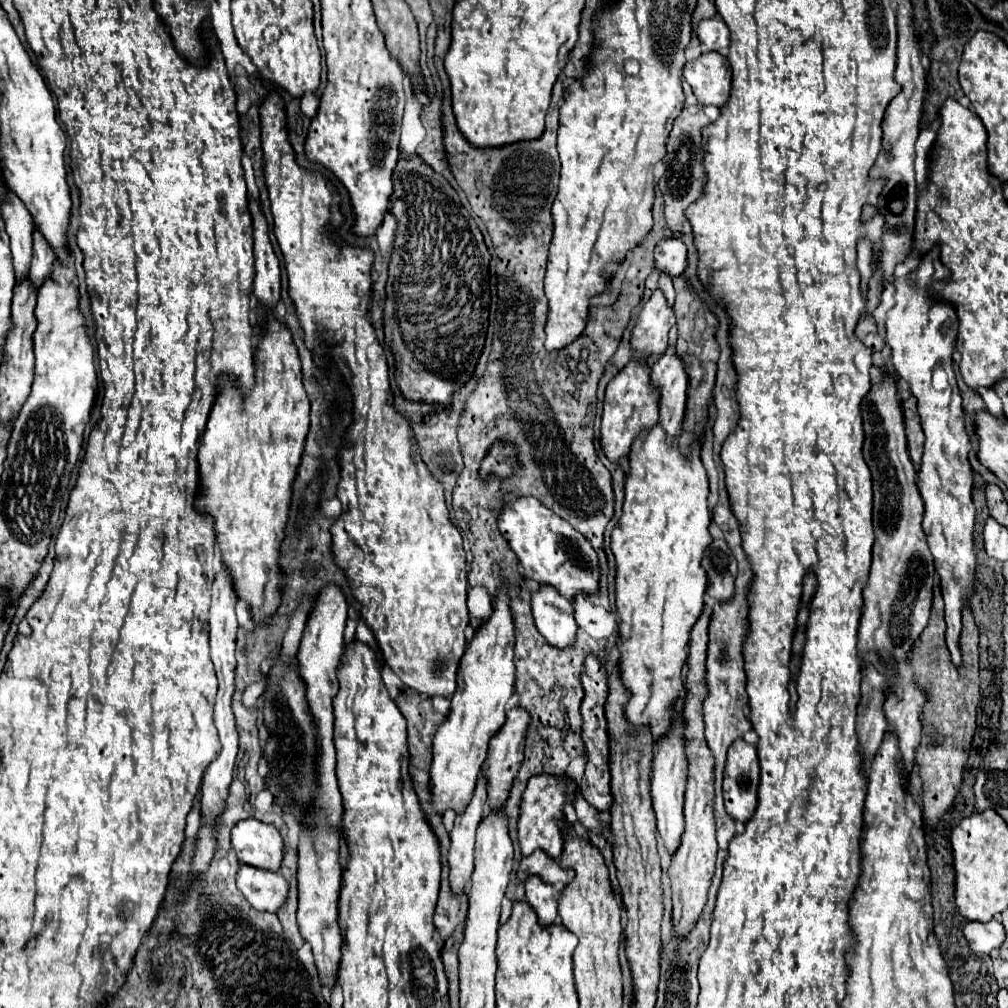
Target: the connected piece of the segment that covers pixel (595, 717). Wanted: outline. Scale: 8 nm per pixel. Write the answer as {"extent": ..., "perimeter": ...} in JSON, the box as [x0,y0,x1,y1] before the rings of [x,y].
{"extent":[579,655,613,811],"perimeter":[[[589,655],[585,663],[585,675],[583,675],[583,689],[585,689],[585,699],[581,703],[581,715],[583,715],[583,741],[587,747],[587,767],[585,775],[579,783],[581,795],[587,799],[589,805],[593,805],[599,811],[609,811],[613,805],[613,795],[611,795],[611,771],[609,771],[609,733],[607,733],[607,719],[605,719],[605,701],[609,697],[607,689],[607,671],[599,663],[597,657]]]}

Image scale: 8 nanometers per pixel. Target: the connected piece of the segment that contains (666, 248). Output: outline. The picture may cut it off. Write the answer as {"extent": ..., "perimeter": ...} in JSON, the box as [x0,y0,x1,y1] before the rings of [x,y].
{"extent":[653,237,687,277],"perimeter":[[[679,237],[661,239],[653,253],[657,269],[667,271],[671,277],[683,273],[687,267],[687,247]]]}

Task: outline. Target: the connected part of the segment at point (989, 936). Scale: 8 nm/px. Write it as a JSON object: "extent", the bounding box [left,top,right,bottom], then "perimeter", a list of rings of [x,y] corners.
{"extent":[963,923,1005,955],"perimeter":[[[967,923],[963,933],[977,955],[987,955],[1005,941],[1005,929],[1001,923]]]}

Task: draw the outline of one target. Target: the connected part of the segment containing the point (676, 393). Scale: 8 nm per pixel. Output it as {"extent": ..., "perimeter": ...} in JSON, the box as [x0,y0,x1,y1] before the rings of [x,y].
{"extent":[651,355,687,439],"perimeter":[[[661,355],[651,365],[651,381],[661,387],[659,423],[669,431],[669,439],[677,437],[683,427],[687,409],[687,365],[679,355]]]}

